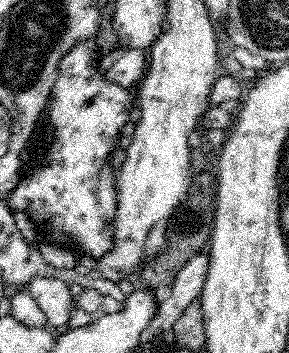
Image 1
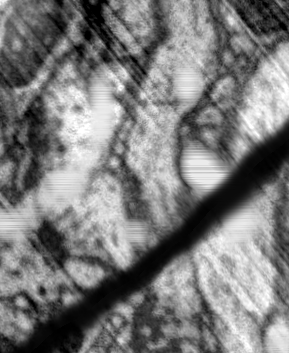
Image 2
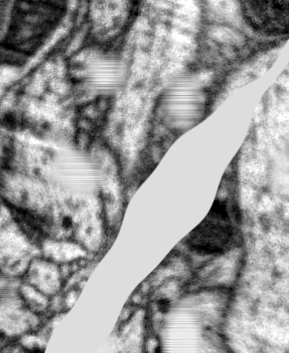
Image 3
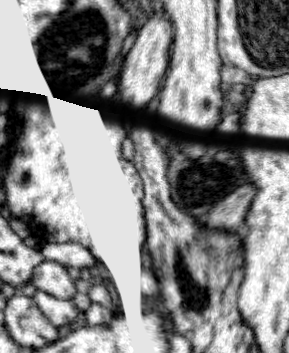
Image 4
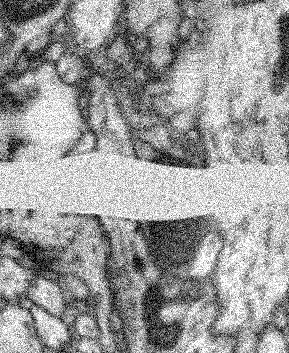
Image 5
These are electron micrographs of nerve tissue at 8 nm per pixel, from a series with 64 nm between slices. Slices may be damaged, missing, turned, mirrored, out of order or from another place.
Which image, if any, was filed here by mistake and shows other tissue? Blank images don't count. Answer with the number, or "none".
none

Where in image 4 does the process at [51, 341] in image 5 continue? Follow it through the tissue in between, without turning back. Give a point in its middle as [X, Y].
[60, 312]

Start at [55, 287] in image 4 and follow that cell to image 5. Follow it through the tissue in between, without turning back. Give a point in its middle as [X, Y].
[46, 294]

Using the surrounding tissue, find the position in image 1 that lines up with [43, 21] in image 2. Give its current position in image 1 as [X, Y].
[51, 19]

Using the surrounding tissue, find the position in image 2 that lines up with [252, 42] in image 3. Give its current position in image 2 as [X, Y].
[250, 39]

